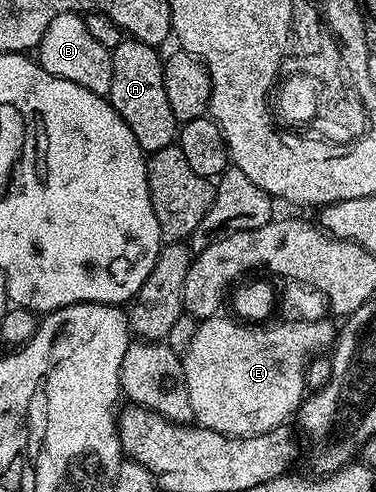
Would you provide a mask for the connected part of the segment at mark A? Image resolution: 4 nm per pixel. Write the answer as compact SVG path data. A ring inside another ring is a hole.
M124 39L110 54L112 63L112 83L108 100L120 119L132 127L136 143L140 143L142 152L149 155L164 147L175 144L180 128L172 107L168 107L168 95L164 95L163 58L155 46L140 43L133 39Z

